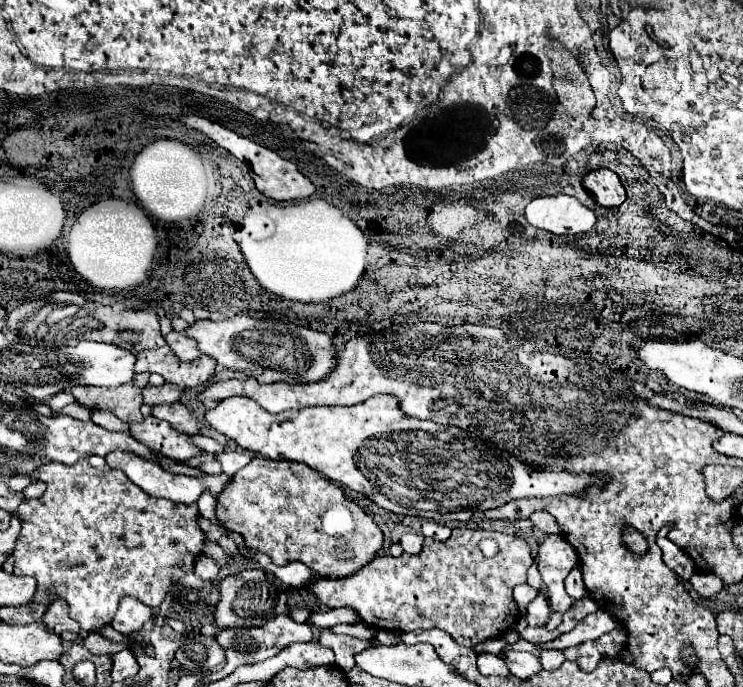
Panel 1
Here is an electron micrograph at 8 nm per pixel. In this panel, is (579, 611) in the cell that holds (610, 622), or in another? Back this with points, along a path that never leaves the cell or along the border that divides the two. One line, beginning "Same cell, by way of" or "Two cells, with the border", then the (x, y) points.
Two cells, with the border (555, 638), (573, 630), (587, 614), (596, 612), (598, 609)

